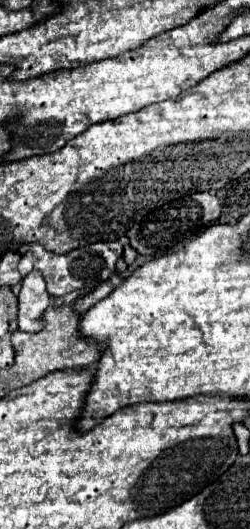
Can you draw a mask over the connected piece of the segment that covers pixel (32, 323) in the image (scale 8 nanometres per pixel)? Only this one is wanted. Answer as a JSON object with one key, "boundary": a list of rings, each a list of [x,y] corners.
{"boundary":[[[33,270],[23,278],[19,292],[19,330],[37,332],[41,328],[41,316],[49,308],[51,296],[45,288],[41,272]]]}

